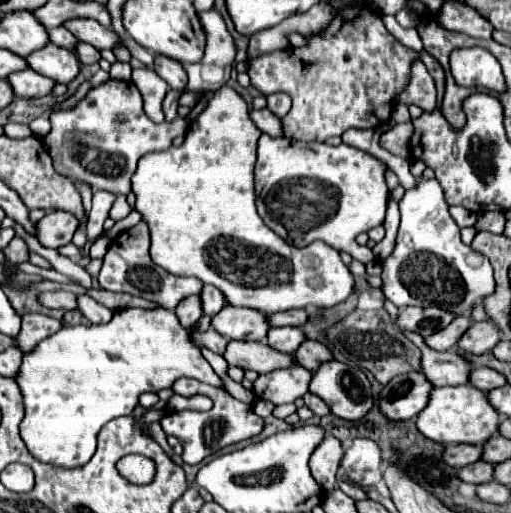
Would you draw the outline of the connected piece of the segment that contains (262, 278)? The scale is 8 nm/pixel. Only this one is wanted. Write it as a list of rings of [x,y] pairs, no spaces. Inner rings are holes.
[[[224,84],[210,96],[210,104],[198,120],[190,124],[182,146],[146,154],[138,162],[138,170],[132,176],[132,192],[136,194],[136,210],[150,226],[150,256],[174,276],[194,276],[204,284],[220,288],[232,306],[246,306],[274,314],[292,308],[332,306],[316,302],[344,302],[354,292],[354,276],[342,262],[338,250],[330,248],[326,242],[312,242],[304,248],[296,248],[272,232],[258,216],[254,167],[260,134],[262,132],[250,120],[246,102]],[[314,276],[324,280],[318,290],[308,286],[308,280]]]

